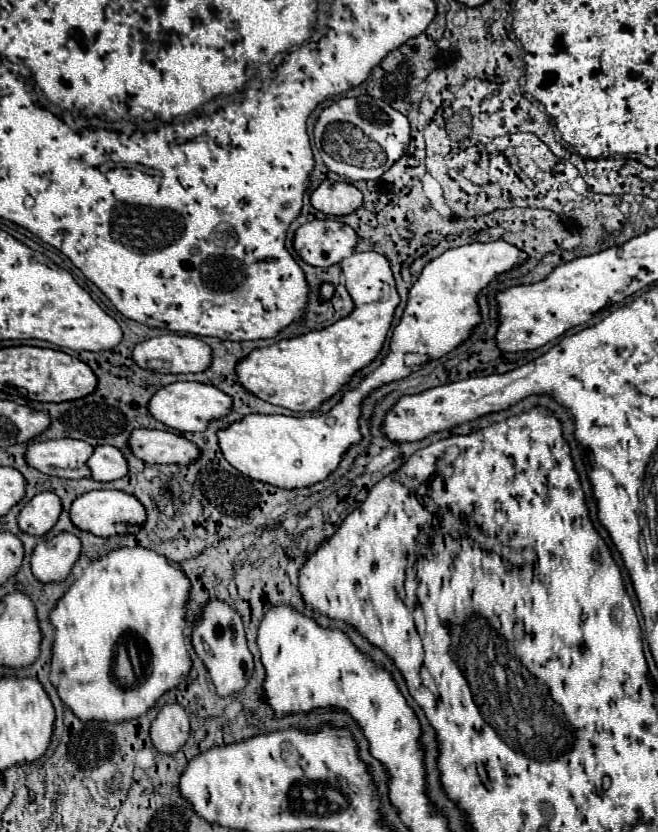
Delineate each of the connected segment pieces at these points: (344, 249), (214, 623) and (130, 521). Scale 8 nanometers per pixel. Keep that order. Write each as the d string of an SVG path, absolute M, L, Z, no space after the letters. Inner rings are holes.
M311 220L297 228L293 248L311 266L333 266L353 254L357 234L339 220Z
M211 600L211 604L203 606L203 612L197 616L197 620L193 624L191 644L197 652L197 656L203 660L219 696L229 696L229 694L245 688L247 680L253 674L253 656L247 648L241 616L227 602Z
M93 490L85 492L83 496L77 496L69 510L71 522L85 532L91 532L95 536L113 536L113 534L135 534L145 522L145 508L141 502L125 492L111 492L111 490Z

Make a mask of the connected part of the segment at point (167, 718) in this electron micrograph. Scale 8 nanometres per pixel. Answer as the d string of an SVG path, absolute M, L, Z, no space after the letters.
M165 704L151 724L149 738L157 752L175 754L189 738L189 716L179 704Z

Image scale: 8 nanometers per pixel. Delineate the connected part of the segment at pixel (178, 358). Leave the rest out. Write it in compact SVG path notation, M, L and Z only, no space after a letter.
M163 334L133 348L133 360L141 368L147 368L147 362L153 358L169 362L169 368L159 372L203 372L211 364L211 348L201 338L185 334Z

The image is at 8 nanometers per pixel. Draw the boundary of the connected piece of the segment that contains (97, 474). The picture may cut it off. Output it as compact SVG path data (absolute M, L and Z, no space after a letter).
M97 446L87 460L91 478L97 482L111 482L127 474L127 460L115 446Z

